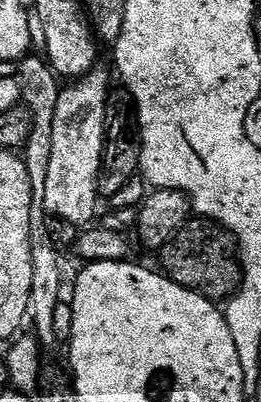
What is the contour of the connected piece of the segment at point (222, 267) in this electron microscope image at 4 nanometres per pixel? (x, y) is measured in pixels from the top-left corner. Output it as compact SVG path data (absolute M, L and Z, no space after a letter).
M202 216L191 221L173 236L168 246L158 251L157 258L163 267L162 273L186 290L197 292L216 304L230 299L243 284L243 266L239 262L239 243L224 226Z

